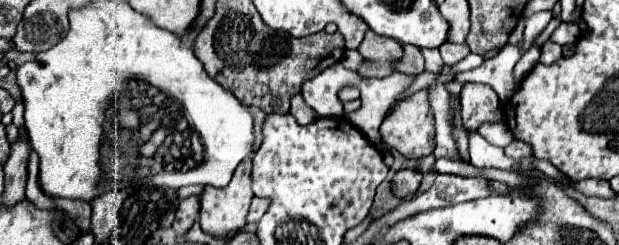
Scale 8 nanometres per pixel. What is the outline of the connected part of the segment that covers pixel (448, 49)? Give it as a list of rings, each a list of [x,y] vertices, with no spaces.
[[[445,43],[439,48],[441,57],[444,64],[452,66],[461,60],[463,60],[467,55],[469,55],[469,47],[465,43]]]

